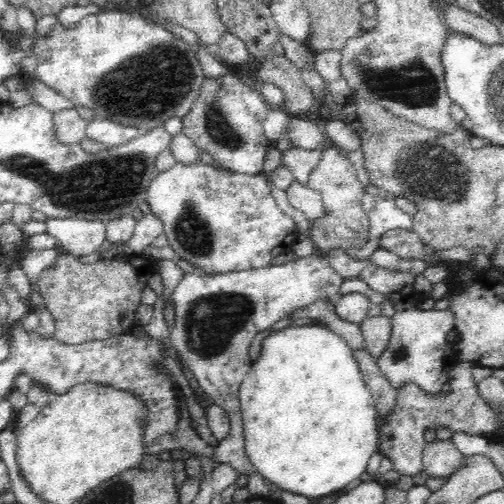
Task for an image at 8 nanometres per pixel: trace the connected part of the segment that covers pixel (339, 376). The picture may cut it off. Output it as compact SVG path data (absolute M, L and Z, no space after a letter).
M290 326L284 328L280 332L272 332L264 342L262 342L262 352L260 358L252 364L248 376L244 376L242 386L240 386L240 410L244 416L244 444L246 444L246 454L250 464L258 470L260 476L264 476L266 480L270 480L272 484L280 486L280 490L286 490L294 496L308 496L308 498L328 498L334 492L340 492L342 488L346 488L350 482L354 482L356 478L362 476L362 472L366 472L368 460L374 452L380 450L380 418L376 412L376 398L370 394L362 372L358 368L358 362L352 356L352 348L330 328L322 328L322 326Z

